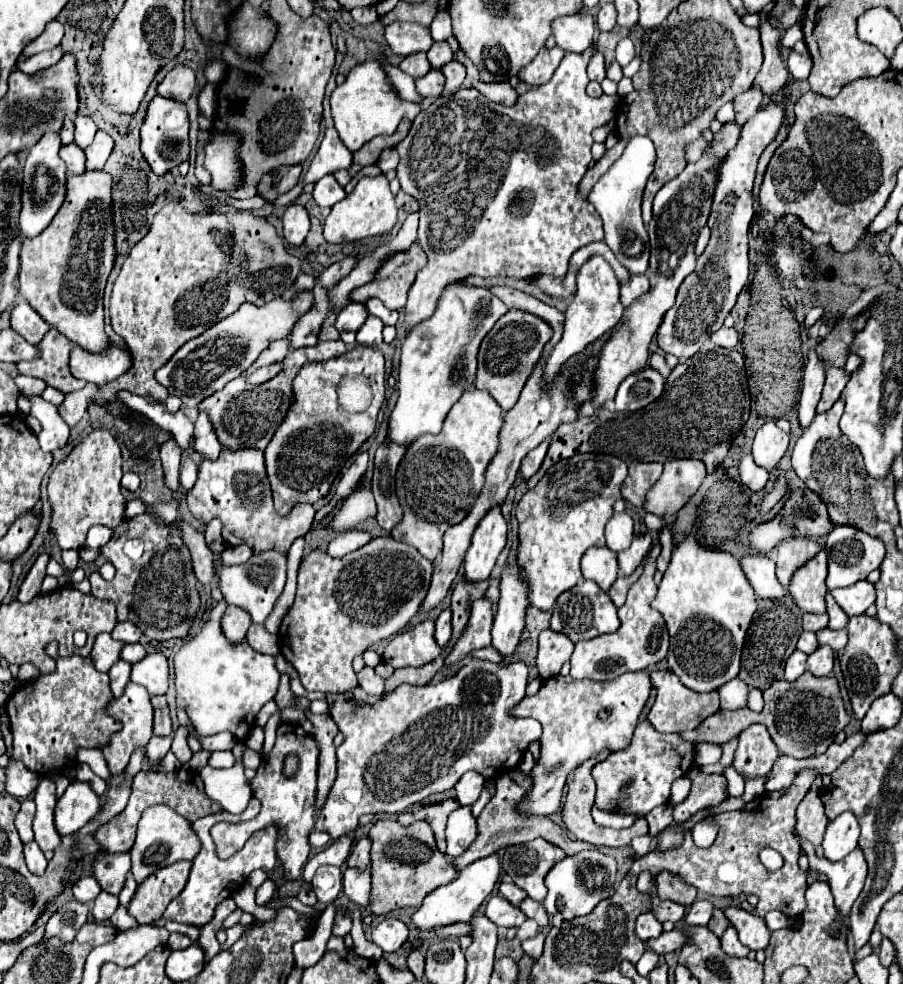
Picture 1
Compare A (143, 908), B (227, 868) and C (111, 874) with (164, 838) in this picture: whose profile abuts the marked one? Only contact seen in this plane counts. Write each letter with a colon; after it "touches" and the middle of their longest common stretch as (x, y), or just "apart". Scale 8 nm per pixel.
A: touches (164, 867)
B: touches (197, 838)
C: touches (130, 861)

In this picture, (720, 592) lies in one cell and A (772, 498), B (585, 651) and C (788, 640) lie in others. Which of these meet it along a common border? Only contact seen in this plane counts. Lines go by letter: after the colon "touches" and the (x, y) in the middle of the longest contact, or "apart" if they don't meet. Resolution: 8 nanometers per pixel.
A: apart
B: touches (663, 620)
C: touches (746, 638)

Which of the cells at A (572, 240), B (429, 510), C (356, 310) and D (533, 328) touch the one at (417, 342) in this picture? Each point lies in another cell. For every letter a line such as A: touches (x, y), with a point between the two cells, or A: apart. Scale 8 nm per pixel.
A: touches (436, 304)
B: touches (444, 420)
C: apart
D: touches (479, 349)

